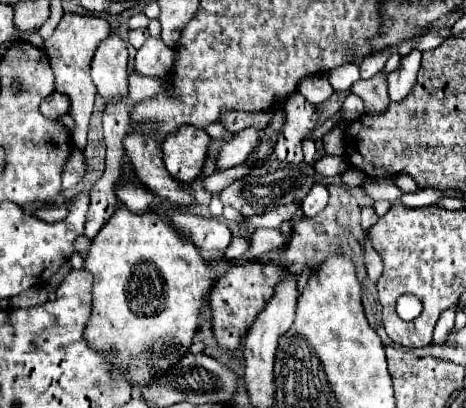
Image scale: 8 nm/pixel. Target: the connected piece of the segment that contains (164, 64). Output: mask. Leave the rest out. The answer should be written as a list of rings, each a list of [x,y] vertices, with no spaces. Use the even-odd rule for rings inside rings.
[[[149,38],[135,56],[135,70],[147,76],[161,78],[169,70],[169,62],[173,62],[173,50],[165,46],[159,38]]]

